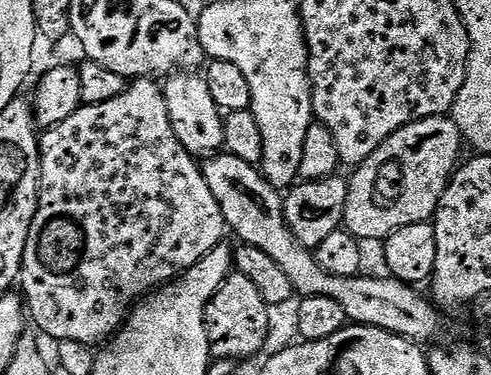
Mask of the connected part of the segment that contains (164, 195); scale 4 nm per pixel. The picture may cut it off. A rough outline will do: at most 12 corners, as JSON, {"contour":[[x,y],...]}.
{"contour":[[139,77],[43,130],[28,315],[91,345],[227,238]]}

